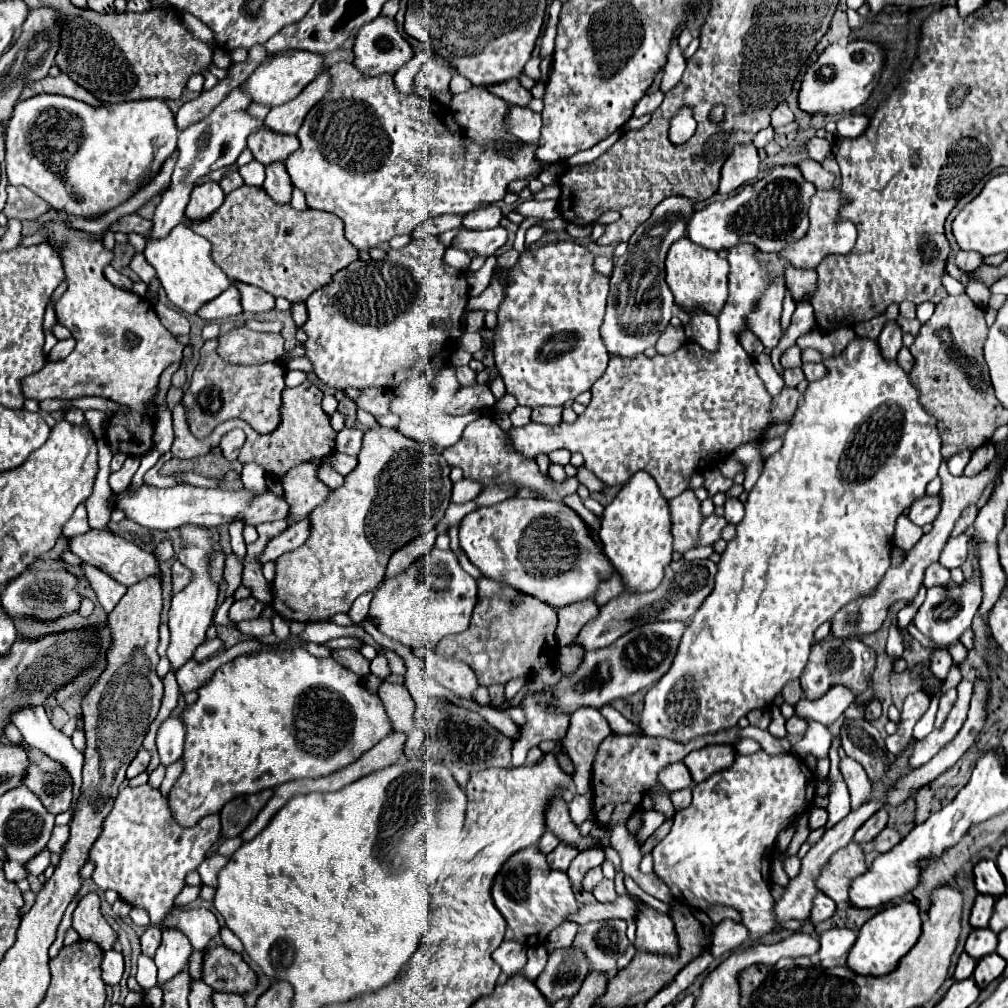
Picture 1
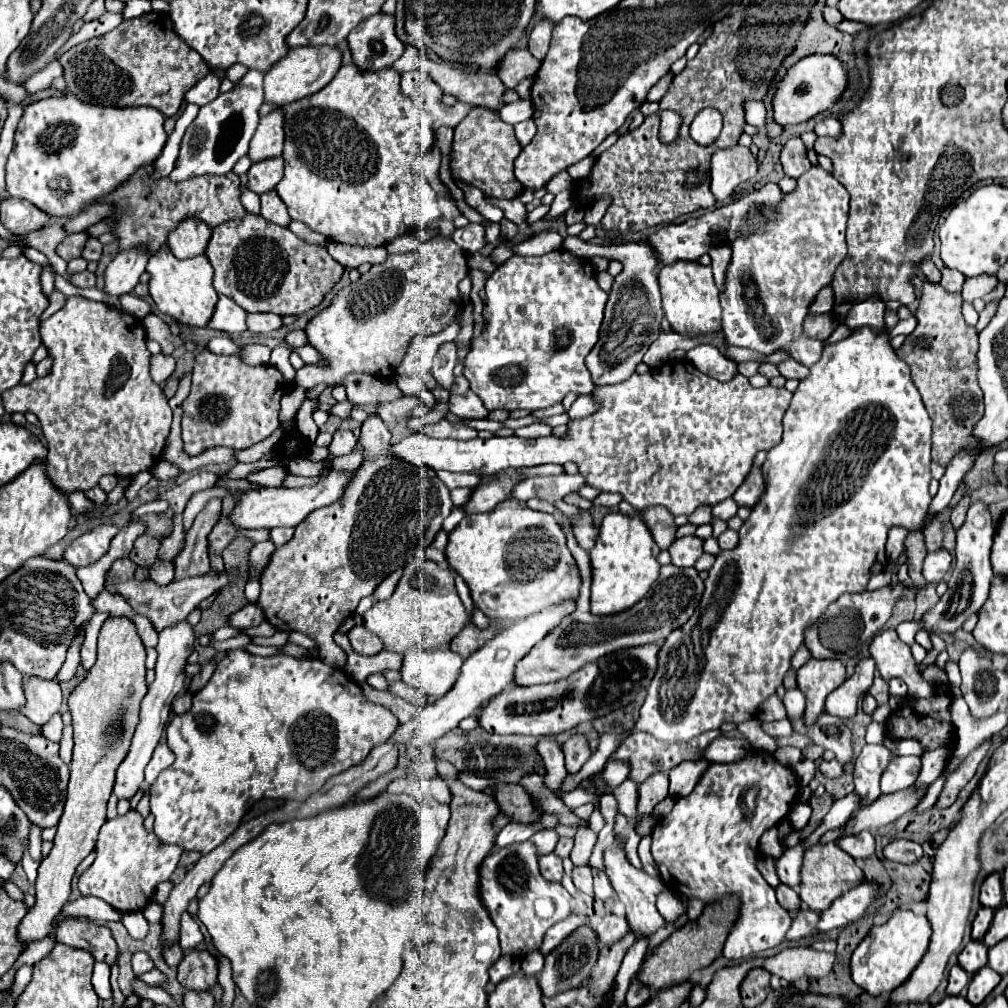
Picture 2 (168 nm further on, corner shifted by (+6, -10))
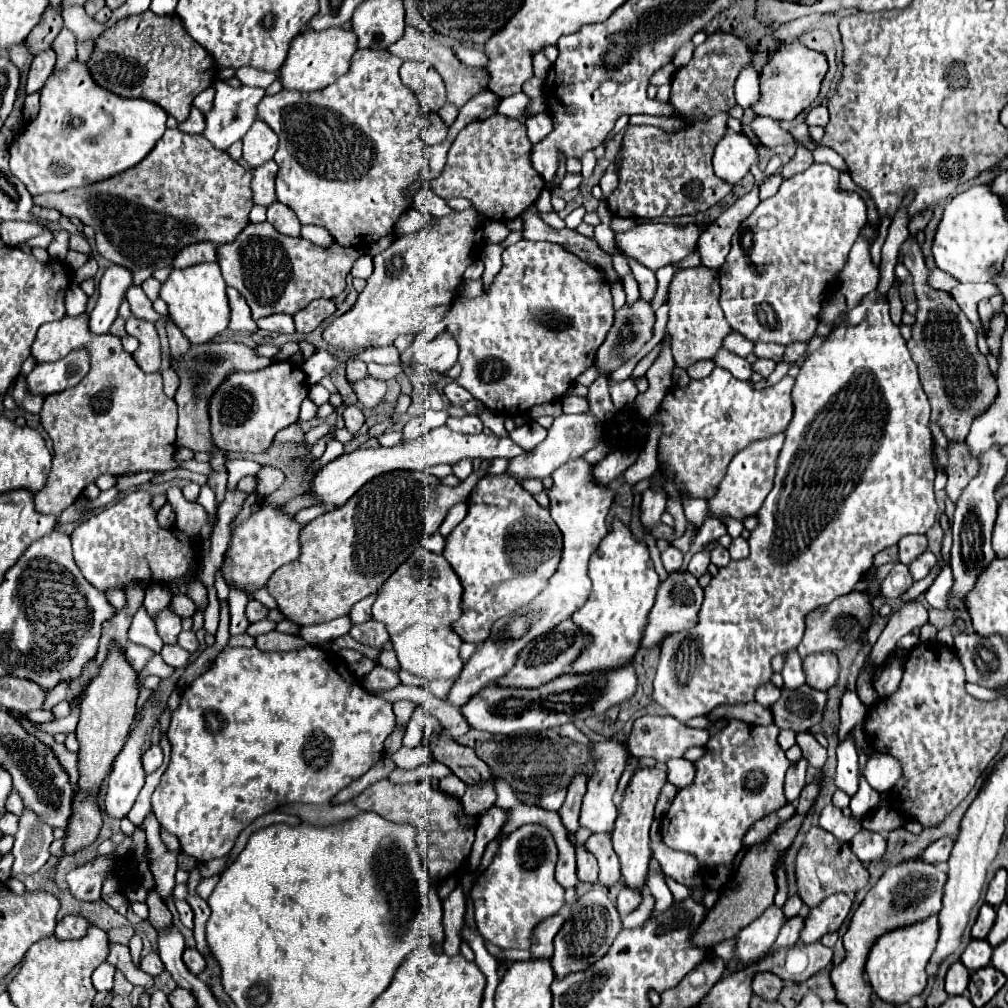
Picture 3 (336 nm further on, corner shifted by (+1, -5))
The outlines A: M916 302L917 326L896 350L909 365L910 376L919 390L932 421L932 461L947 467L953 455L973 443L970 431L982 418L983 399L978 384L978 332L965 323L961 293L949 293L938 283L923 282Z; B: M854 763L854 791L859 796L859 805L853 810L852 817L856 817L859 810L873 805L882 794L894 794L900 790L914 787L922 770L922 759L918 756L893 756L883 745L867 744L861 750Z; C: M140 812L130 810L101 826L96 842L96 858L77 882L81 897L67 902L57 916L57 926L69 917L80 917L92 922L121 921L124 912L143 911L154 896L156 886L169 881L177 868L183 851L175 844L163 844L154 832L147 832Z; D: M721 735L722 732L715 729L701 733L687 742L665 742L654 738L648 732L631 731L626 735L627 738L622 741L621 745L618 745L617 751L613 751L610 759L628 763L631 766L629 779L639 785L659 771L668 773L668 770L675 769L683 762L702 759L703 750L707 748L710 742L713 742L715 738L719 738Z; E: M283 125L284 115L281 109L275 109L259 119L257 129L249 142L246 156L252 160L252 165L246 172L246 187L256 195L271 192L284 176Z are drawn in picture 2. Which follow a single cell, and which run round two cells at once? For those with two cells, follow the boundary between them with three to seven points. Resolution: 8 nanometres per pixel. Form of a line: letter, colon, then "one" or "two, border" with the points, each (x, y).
A: one
B: two, border (892, 755), (880, 774), (879, 789), (882, 793)
C: two, border (82, 896), (93, 895), (99, 897), (122, 913)
D: one
E: two, border (281, 156), (269, 157), (252, 163)

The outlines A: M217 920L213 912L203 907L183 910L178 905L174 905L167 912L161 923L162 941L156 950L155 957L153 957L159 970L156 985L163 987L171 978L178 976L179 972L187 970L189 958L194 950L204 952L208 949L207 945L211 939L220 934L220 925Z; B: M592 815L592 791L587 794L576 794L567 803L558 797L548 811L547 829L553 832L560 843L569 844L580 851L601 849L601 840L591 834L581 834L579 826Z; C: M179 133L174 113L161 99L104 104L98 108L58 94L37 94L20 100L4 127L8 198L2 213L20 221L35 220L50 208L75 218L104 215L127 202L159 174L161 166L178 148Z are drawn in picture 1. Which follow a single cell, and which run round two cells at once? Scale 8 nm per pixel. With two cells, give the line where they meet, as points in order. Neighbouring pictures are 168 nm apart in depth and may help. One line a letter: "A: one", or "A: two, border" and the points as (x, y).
A: two, border (162, 931), (170, 928), (178, 929), (194, 949)
B: two, border (568, 803), (569, 816), (578, 826)
C: two, border (8, 185), (28, 187), (50, 207)

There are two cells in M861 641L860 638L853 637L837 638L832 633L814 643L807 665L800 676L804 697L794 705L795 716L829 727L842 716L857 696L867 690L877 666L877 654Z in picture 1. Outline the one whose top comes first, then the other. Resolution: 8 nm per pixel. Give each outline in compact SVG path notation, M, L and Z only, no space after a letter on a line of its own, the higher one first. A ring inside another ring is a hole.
M829 634L827 638L814 643L807 665L800 676L802 692L807 700L817 700L836 686L848 688L855 697L863 694L877 666L877 654L860 638L837 638Z
M836 686L817 700L801 698L794 705L794 715L798 718L814 720L829 727L842 716L846 708L855 701L855 698L855 695L852 695L848 688Z

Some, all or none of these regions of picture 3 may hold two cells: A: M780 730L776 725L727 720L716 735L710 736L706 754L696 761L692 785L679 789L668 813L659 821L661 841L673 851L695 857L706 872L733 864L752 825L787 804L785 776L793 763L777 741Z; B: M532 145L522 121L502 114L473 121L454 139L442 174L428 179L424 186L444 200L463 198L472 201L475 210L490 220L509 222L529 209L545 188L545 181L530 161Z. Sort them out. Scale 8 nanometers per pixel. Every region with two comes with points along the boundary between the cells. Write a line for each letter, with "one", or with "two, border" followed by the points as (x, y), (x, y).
A: one
B: one

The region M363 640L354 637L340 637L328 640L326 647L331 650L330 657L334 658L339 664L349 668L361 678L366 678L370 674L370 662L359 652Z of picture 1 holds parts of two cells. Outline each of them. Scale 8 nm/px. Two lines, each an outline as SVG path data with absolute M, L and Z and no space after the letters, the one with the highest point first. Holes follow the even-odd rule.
M340 637L334 640L328 640L326 647L329 650L344 649L344 648L356 648L359 649L363 644L363 640L354 637Z
M344 648L332 650L330 657L334 658L339 664L349 668L361 678L366 678L370 674L370 662L362 656L362 652L356 648Z

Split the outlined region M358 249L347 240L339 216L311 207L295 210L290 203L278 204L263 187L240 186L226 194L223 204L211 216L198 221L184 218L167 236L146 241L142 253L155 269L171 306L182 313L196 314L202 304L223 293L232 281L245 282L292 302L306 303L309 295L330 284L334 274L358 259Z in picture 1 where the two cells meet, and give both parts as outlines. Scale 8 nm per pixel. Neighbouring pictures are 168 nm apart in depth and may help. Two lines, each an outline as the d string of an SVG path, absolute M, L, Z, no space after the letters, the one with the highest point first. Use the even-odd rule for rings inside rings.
M240 186L226 194L223 204L211 216L198 221L182 220L196 234L209 240L212 260L229 280L245 282L292 302L306 303L309 295L318 288L330 284L334 274L358 259L358 249L347 240L344 222L339 216L311 207L295 210L290 203L278 204L263 187Z
M179 223L164 238L148 238L142 254L155 269L156 278L165 289L171 306L182 313L196 314L202 304L213 300L231 286L232 281L212 260L212 247L209 240L196 234L186 224Z

